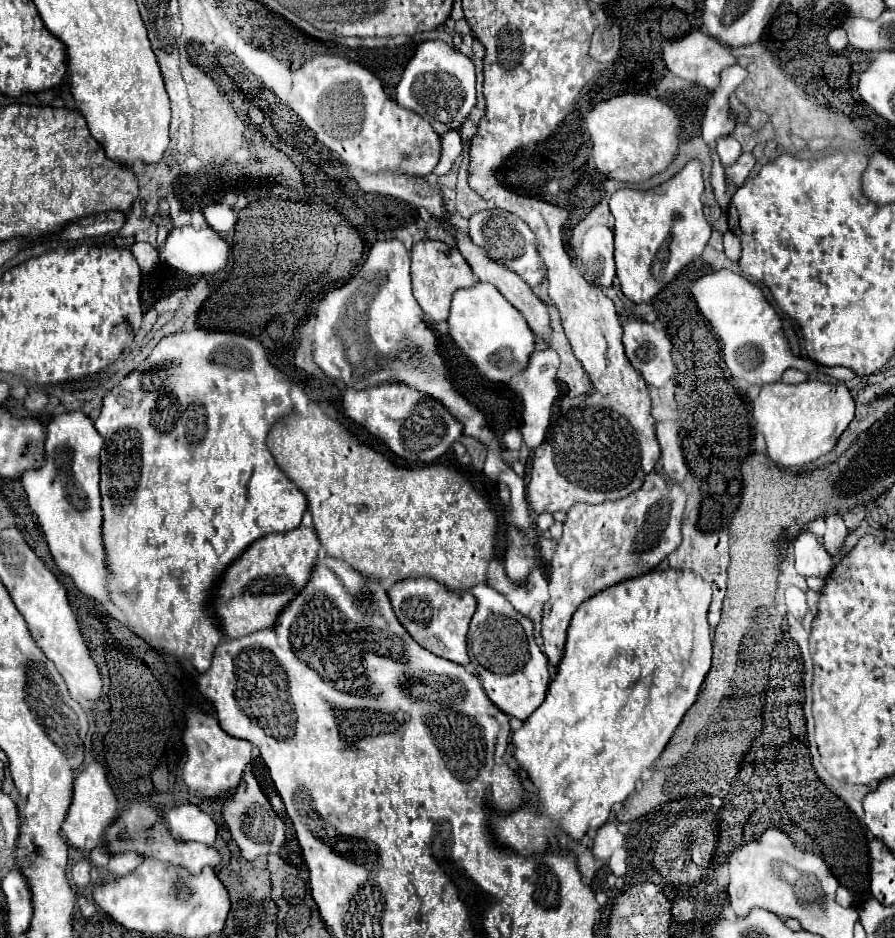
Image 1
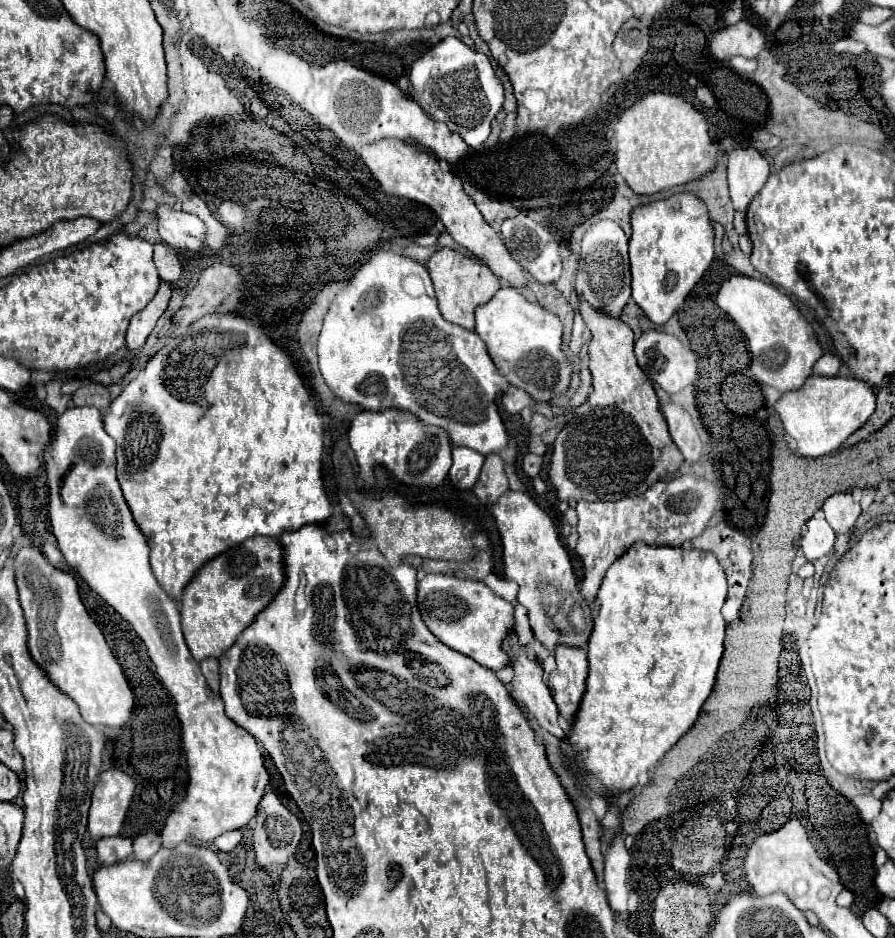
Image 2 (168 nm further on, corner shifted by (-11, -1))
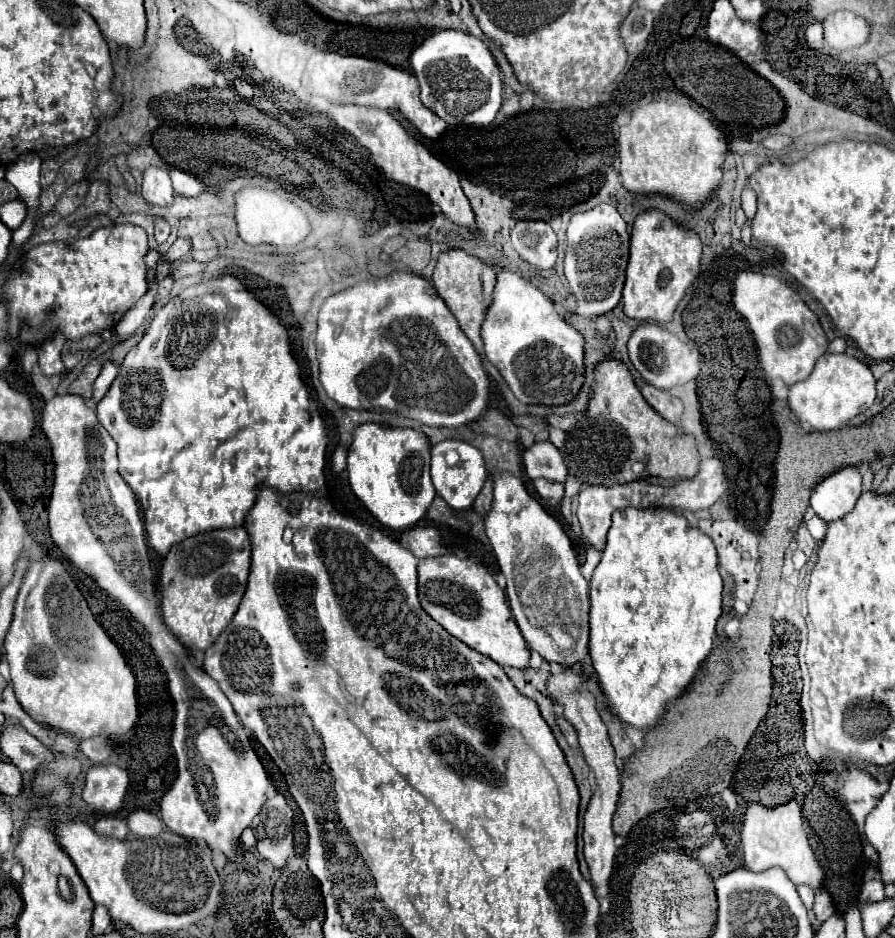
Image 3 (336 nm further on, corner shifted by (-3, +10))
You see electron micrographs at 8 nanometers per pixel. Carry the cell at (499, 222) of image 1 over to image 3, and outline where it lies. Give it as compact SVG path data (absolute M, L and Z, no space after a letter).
M518 221L510 231L518 255L536 269L552 269L558 259L558 237L546 221Z

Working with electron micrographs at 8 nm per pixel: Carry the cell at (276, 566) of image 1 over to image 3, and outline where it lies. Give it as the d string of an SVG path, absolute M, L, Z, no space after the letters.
M244 527L194 535L170 549L160 575L162 613L166 625L186 649L206 651L228 627L248 583L250 553L250 535Z

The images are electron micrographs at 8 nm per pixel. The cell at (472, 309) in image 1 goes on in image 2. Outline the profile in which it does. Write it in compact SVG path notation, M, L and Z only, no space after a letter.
M500 288L496 296L476 308L476 334L484 340L488 354L498 370L502 370L508 382L516 388L522 388L530 394L534 402L548 402L560 394L564 394L570 386L572 378L572 362L568 360L566 352L562 350L562 322L556 314L542 308L538 302L530 302L524 294L516 288Z

